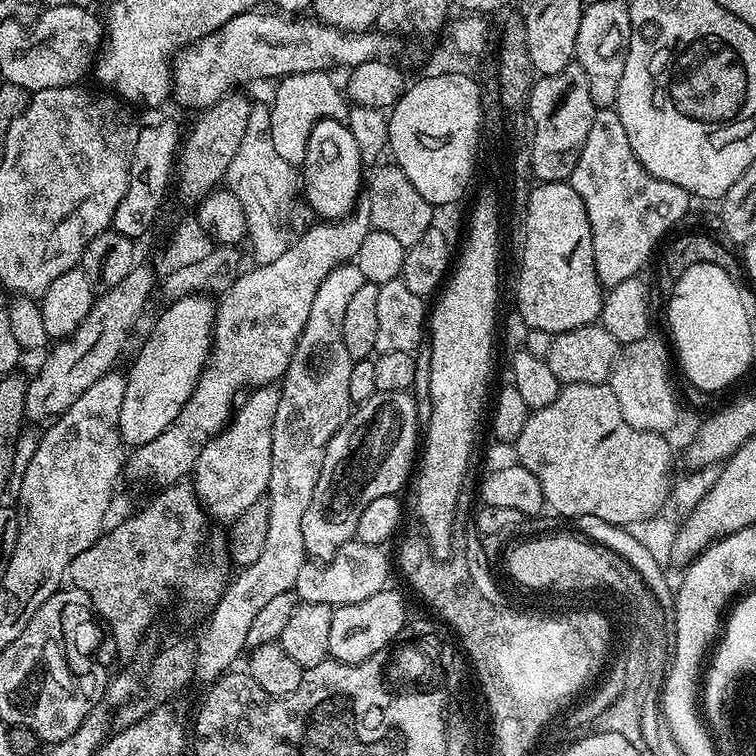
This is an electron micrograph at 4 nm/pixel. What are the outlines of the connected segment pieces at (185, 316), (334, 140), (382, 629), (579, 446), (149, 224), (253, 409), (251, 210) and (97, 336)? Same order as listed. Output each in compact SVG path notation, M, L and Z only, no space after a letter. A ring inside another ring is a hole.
M208 294L173 300L156 320L148 341L140 348L132 369L127 369L126 398L122 398L120 433L129 449L154 442L186 406L208 355L212 352L212 331L216 325L217 301Z
M323 120L314 126L314 130L310 130L310 142L306 146L306 158L302 165L302 196L308 199L309 206L320 215L317 217L321 221L341 220L351 214L357 200L361 199L365 176L366 165L358 154L358 142L354 142L354 134L350 134L345 121Z
M392 590L376 593L365 601L333 607L329 657L333 660L341 660L343 664L363 664L371 660L374 653L389 647L400 636L398 634L403 628L405 631L404 600Z
M611 383L565 384L554 402L537 407L522 426L522 434L514 441L515 459L542 486L544 503L560 516L575 518L582 514L594 514L606 522L621 525L640 522L659 513L665 507L664 499L670 496L673 483L672 465L674 452L656 452L656 464L644 462L644 436L647 428L635 428L622 414L618 398Z
M160 120L157 124L144 124L138 134L138 142L134 142L134 154L130 162L130 174L128 175L128 185L126 194L122 202L118 202L118 210L114 212L111 231L118 234L126 234L133 238L144 236L156 224L156 219L160 216L160 207L164 204L164 195L168 192L168 183L174 180L174 165L178 160L178 151L182 146L182 128L172 120Z
M253 387L239 401L228 425L214 439L206 442L202 454L198 454L194 469L194 487L196 497L204 505L209 517L216 519L217 516L220 520L233 522L254 502L266 496L268 485L274 480L272 427L279 401L279 387Z
M253 103L250 118L246 122L246 135L238 145L238 154L234 154L234 162L230 162L232 180L240 180L236 184L236 197L242 202L242 210L246 210L248 223L247 239L252 240L252 256L256 264L274 262L282 254L286 254L290 243L288 236L288 219L292 216L292 203L298 200L298 172L297 169L274 151L274 141L270 139L270 107L267 103Z
M137 263L135 268L118 282L118 286L101 291L92 301L90 314L82 320L82 326L74 330L74 334L64 337L63 340L51 345L48 357L40 368L40 373L28 381L26 390L26 417L29 421L51 421L61 416L98 378L102 378L117 367L116 359L124 352L148 299L152 296L152 287L158 284L158 276L144 265Z

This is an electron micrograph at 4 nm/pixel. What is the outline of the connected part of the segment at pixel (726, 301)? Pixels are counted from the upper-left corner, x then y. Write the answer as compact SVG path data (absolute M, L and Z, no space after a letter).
M698 264L690 266L682 275L675 277L674 283L676 284L672 288L672 297L668 300L668 324L672 327L672 340L671 343L674 345L674 356L680 359L680 368L683 379L689 380L696 387L700 387L701 390L711 392L713 394L720 394L723 388L728 388L748 367L752 364L752 320L748 317L748 308L744 305L744 296L740 293L740 288L735 279L726 274L726 271L722 270L722 267L712 264Z

